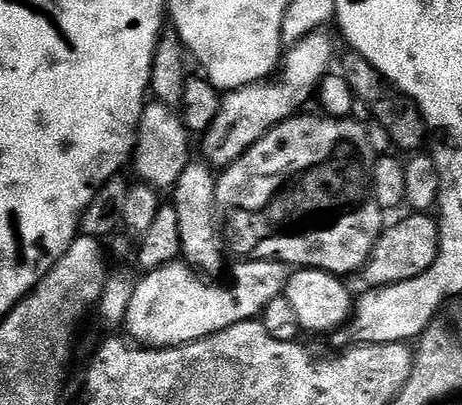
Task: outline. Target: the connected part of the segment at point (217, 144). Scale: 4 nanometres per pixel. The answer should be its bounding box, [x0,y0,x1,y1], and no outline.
[200,30,334,168]

